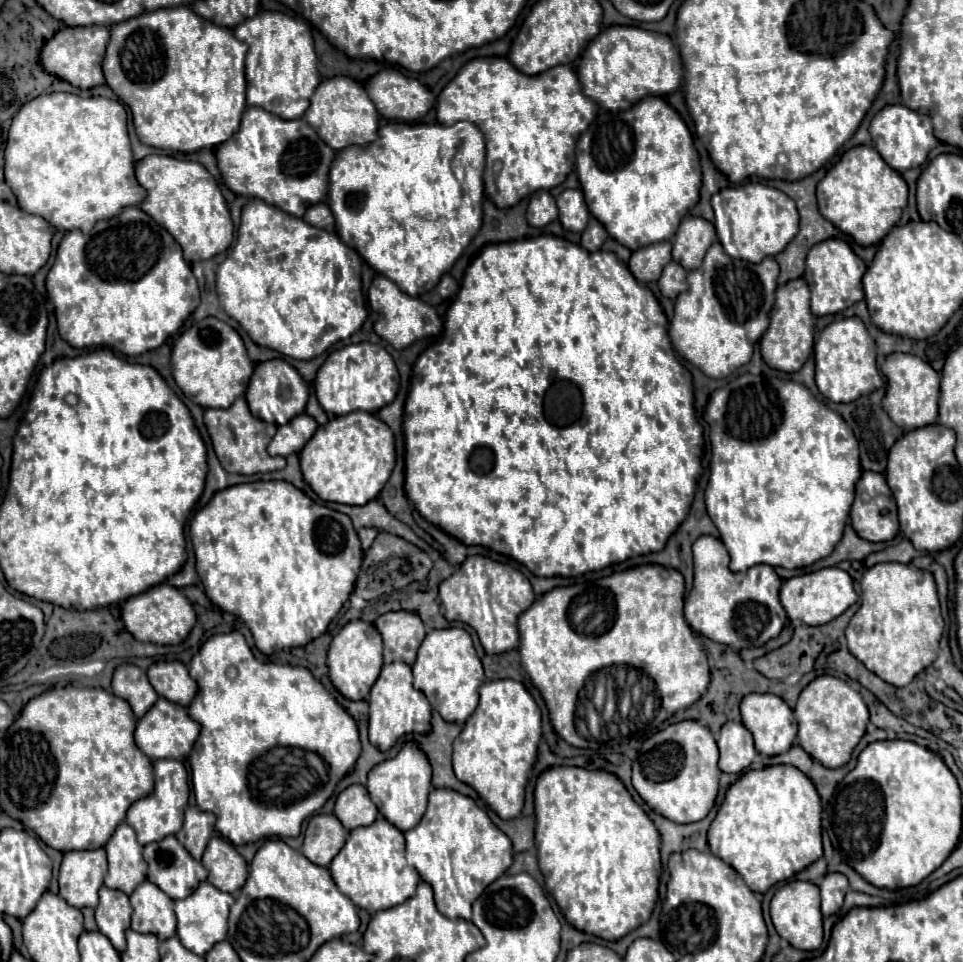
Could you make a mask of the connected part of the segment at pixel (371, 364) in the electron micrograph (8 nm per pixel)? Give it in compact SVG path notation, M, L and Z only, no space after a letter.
M370 342L350 344L340 350L334 350L318 370L314 382L318 402L330 416L344 416L354 410L376 414L380 408L384 408L396 398L398 386L400 376L394 358L386 352L386 348Z

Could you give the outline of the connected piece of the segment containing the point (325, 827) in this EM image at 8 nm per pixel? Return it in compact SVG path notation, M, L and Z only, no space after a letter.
M316 814L308 822L302 854L316 866L328 866L342 850L346 836L346 828L334 818L334 814Z

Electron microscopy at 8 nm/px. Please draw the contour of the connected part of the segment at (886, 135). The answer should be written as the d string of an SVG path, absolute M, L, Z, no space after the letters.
M892 104L892 106L886 106L884 110L880 110L870 124L870 134L872 134L874 148L880 152L884 162L892 170L898 170L898 172L922 166L928 158L928 152L938 144L938 140L932 134L930 116L914 112L900 104Z

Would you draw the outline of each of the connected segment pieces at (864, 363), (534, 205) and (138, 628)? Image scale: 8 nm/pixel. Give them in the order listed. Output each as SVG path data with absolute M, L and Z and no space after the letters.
M842 318L828 324L814 344L816 384L824 398L832 402L854 402L884 386L876 366L876 344L860 318Z
M548 190L534 192L528 204L528 212L526 212L528 224L534 228L542 228L556 218L558 218L558 208L554 206L554 198L550 196L550 192Z
M158 584L122 604L122 622L126 630L138 640L138 642L152 642L152 644L180 644L188 638L196 614L190 604L190 600L184 596L182 590L170 586L170 584Z

